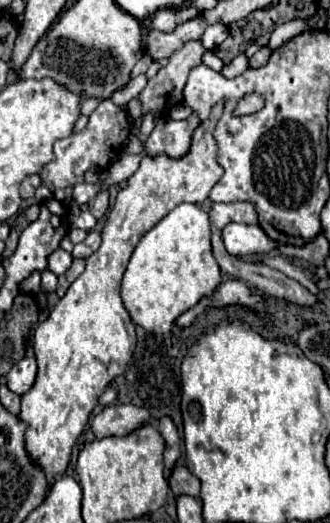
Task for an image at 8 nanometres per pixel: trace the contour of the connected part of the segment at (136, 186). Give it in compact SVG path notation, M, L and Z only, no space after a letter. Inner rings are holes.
M206 119L196 127L190 153L182 159L160 155L156 159L144 157L140 161L138 171L128 179L128 187L120 189L116 203L106 217L100 249L86 259L84 273L68 287L66 295L52 307L48 319L34 331L38 375L32 389L22 395L18 421L28 425L26 451L32 463L46 473L46 495L58 475L66 471L72 447L84 431L100 395L120 373L124 373L134 353L136 327L130 313L124 311L120 297L122 275L134 247L142 235L180 203L202 203L224 173L216 161L216 141L212 137L214 125L216 121Z

